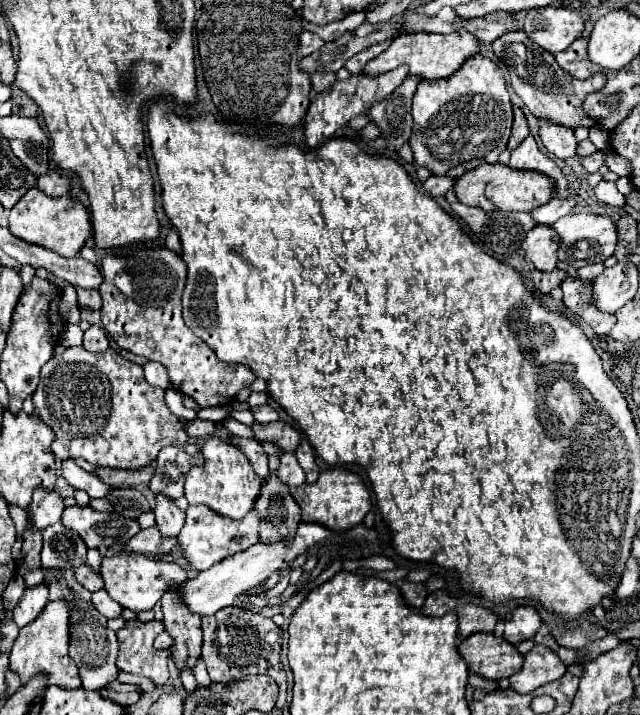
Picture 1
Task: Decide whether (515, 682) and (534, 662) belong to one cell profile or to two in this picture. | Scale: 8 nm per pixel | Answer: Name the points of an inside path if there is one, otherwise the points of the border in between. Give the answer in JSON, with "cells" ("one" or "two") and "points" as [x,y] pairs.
{"cells":"one","points":[[527,674]]}

